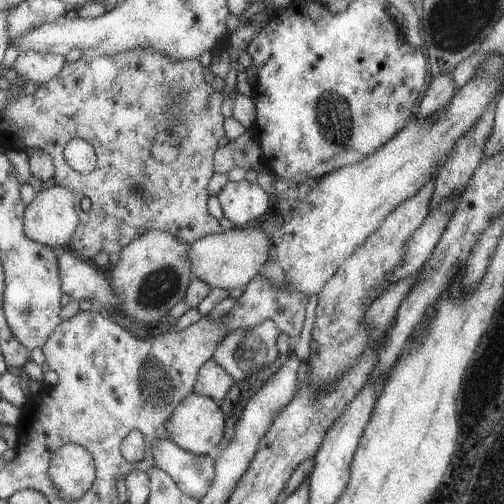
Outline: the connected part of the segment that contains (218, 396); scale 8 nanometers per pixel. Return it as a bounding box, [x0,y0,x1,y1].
[194,356,235,400]

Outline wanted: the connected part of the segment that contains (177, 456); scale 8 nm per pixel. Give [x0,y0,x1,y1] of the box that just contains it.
[152,439,215,501]

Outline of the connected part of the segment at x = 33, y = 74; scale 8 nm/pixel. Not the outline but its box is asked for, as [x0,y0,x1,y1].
[14,52,67,84]

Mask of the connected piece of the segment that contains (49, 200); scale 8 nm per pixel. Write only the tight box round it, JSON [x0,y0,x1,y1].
[26,185,80,250]

